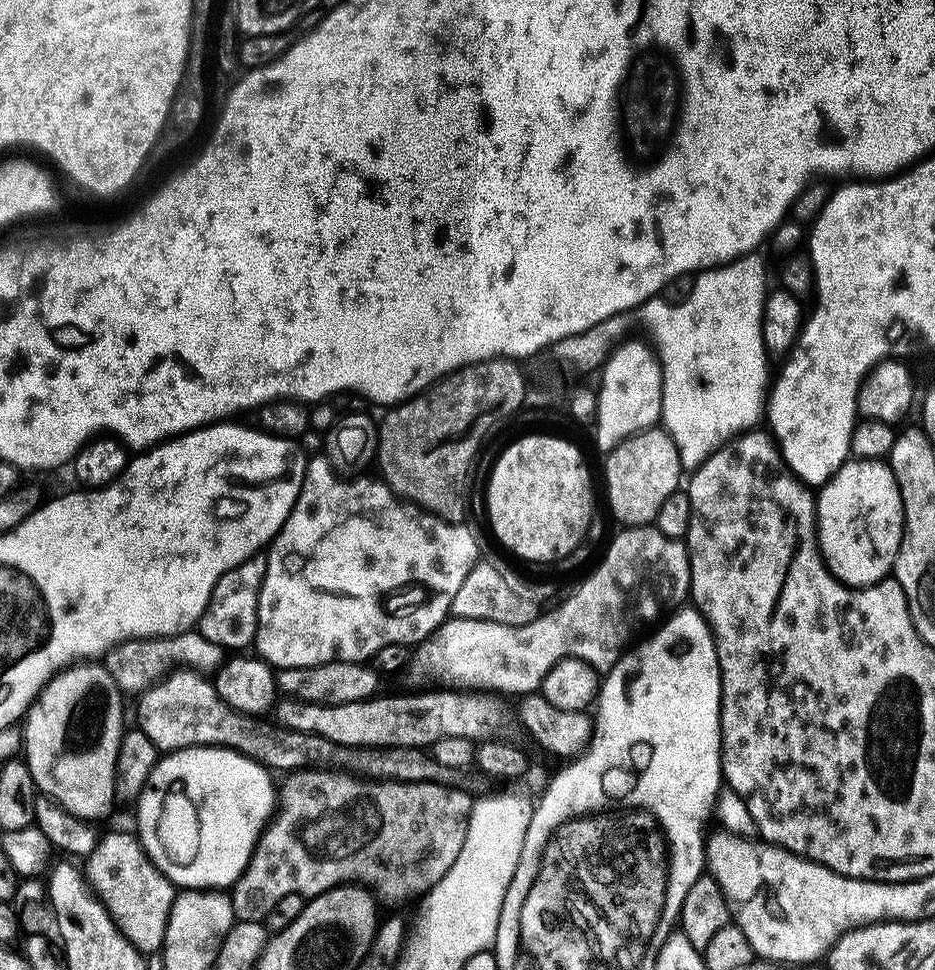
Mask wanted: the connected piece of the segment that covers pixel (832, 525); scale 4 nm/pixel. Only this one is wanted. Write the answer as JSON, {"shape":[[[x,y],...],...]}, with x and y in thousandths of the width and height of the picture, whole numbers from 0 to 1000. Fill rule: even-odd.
{"shape":[[[908,472],[876,504],[873,516],[873,552],[881,582],[894,597],[909,606],[927,606],[939,601],[957,587],[958,572],[967,554],[967,523],[956,497],[956,489],[945,474]]]}

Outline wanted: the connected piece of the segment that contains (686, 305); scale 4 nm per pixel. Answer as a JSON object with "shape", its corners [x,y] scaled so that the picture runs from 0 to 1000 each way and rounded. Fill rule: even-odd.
{"shape":[[[801,262],[793,264],[790,268],[783,269],[782,272],[772,272],[768,276],[759,276],[748,281],[741,288],[740,302],[736,305],[736,308],[727,313],[716,313],[709,307],[698,307],[686,313],[682,319],[682,325],[689,329],[689,338],[693,341],[694,348],[692,347],[692,349],[695,352],[696,358],[702,364],[702,370],[706,372],[706,380],[708,381],[708,390],[710,391],[708,423],[706,424],[708,440],[721,456],[721,460],[725,460],[728,484],[743,485],[748,482],[750,478],[756,476],[780,454],[793,448],[797,443],[807,442],[812,438],[809,436],[812,433],[814,436],[815,430],[818,428],[819,405],[824,400],[824,387],[821,388],[821,370],[824,370],[824,364],[817,358],[815,328],[817,327],[817,307],[821,304],[822,300],[821,280],[817,277],[816,266],[813,265],[813,262]]]}

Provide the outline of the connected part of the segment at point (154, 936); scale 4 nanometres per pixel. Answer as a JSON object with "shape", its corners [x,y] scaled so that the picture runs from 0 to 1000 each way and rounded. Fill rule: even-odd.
{"shape":[[[116,858],[112,862],[110,859],[104,865],[101,876],[92,885],[92,906],[128,962],[151,984],[170,982],[175,976],[182,938],[190,920],[184,908],[175,904],[167,896],[167,890],[154,879],[149,865],[138,858]]]}

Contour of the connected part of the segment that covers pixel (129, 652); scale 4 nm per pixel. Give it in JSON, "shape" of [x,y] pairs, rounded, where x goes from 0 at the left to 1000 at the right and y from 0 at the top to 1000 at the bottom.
{"shape":[[[198,649],[188,656],[165,656],[161,660],[134,660],[116,669],[109,684],[134,715],[153,715],[185,691],[196,687],[215,695],[226,694],[241,679],[241,669],[225,662],[213,649]]]}

